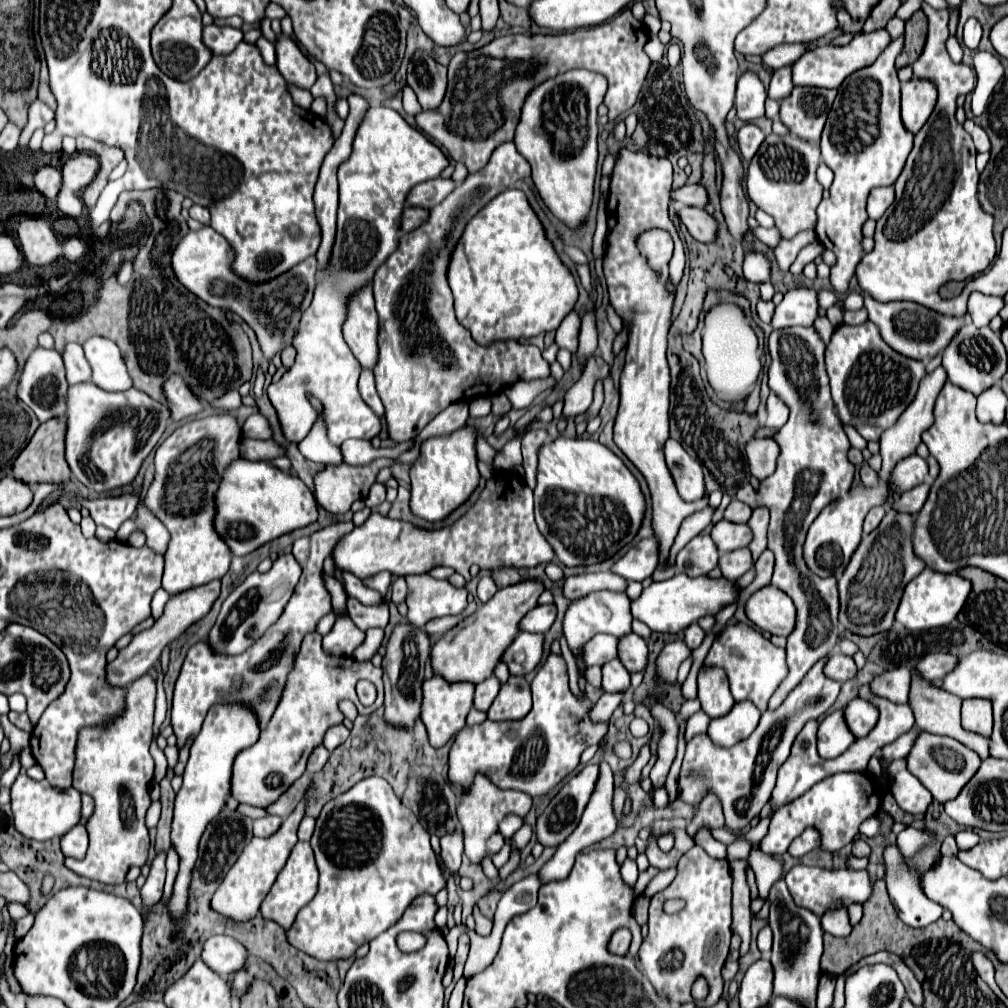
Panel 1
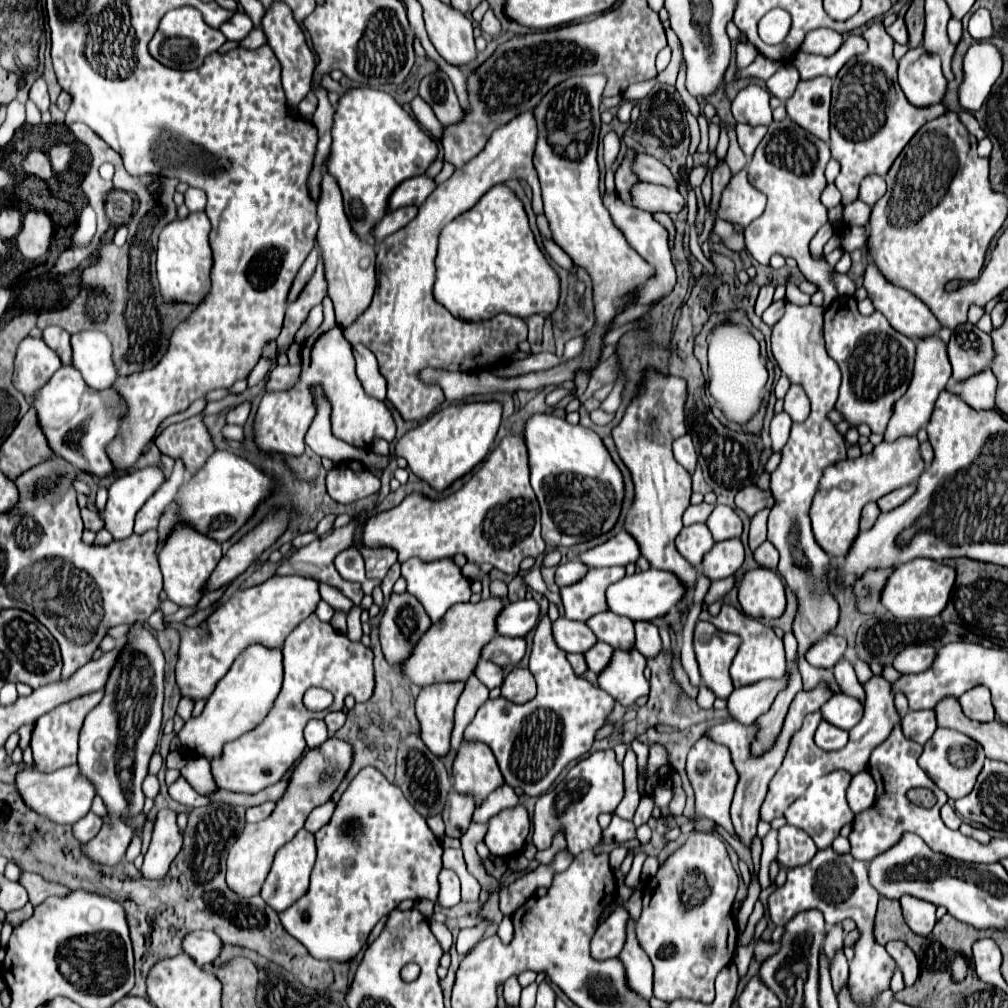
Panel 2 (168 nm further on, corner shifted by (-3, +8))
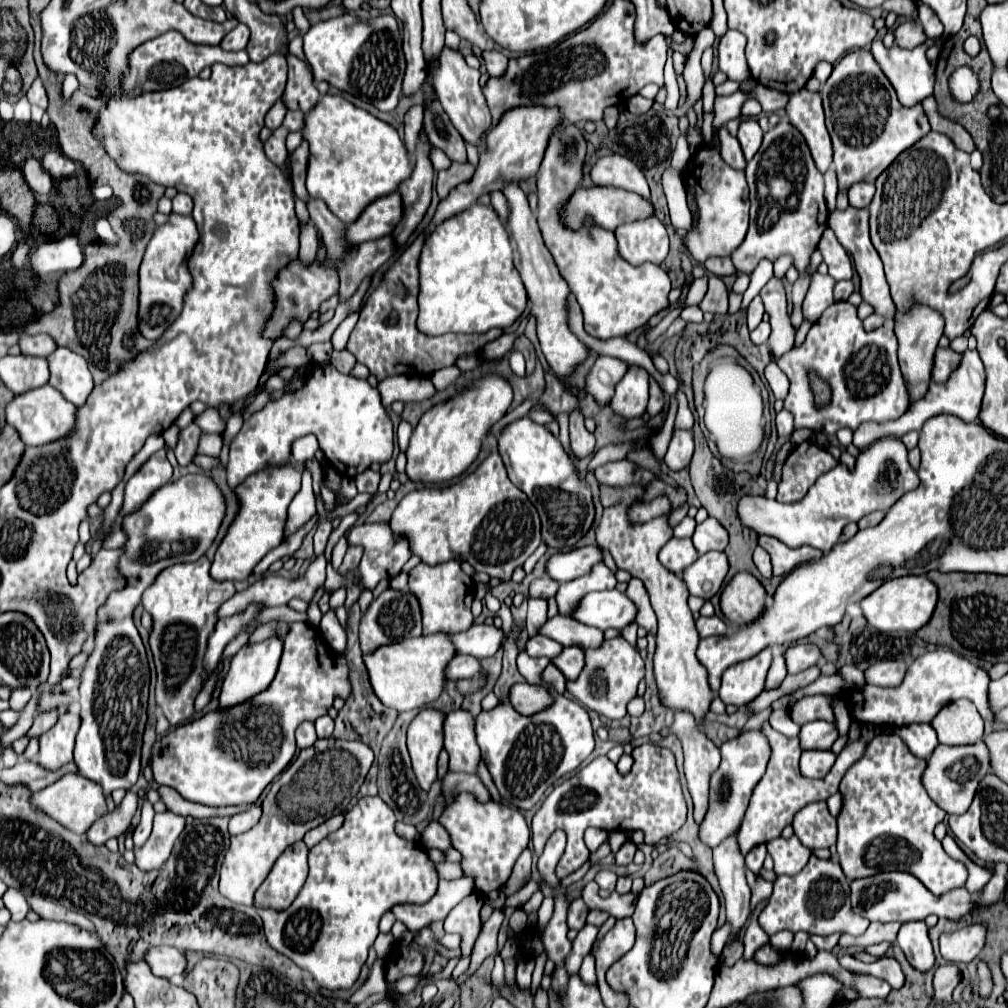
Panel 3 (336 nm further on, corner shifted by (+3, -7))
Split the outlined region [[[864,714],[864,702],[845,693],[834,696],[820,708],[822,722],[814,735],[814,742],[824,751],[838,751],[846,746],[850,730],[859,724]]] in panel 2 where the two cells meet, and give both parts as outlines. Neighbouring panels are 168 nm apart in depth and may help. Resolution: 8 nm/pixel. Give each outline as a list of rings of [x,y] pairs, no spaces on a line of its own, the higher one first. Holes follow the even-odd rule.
[[[842,692],[834,693],[834,696],[820,708],[822,720],[848,731],[859,724],[863,714],[864,702]]]
[[[822,720],[815,732],[814,742],[824,751],[838,751],[846,746],[849,737],[850,731],[836,728],[833,724]]]

